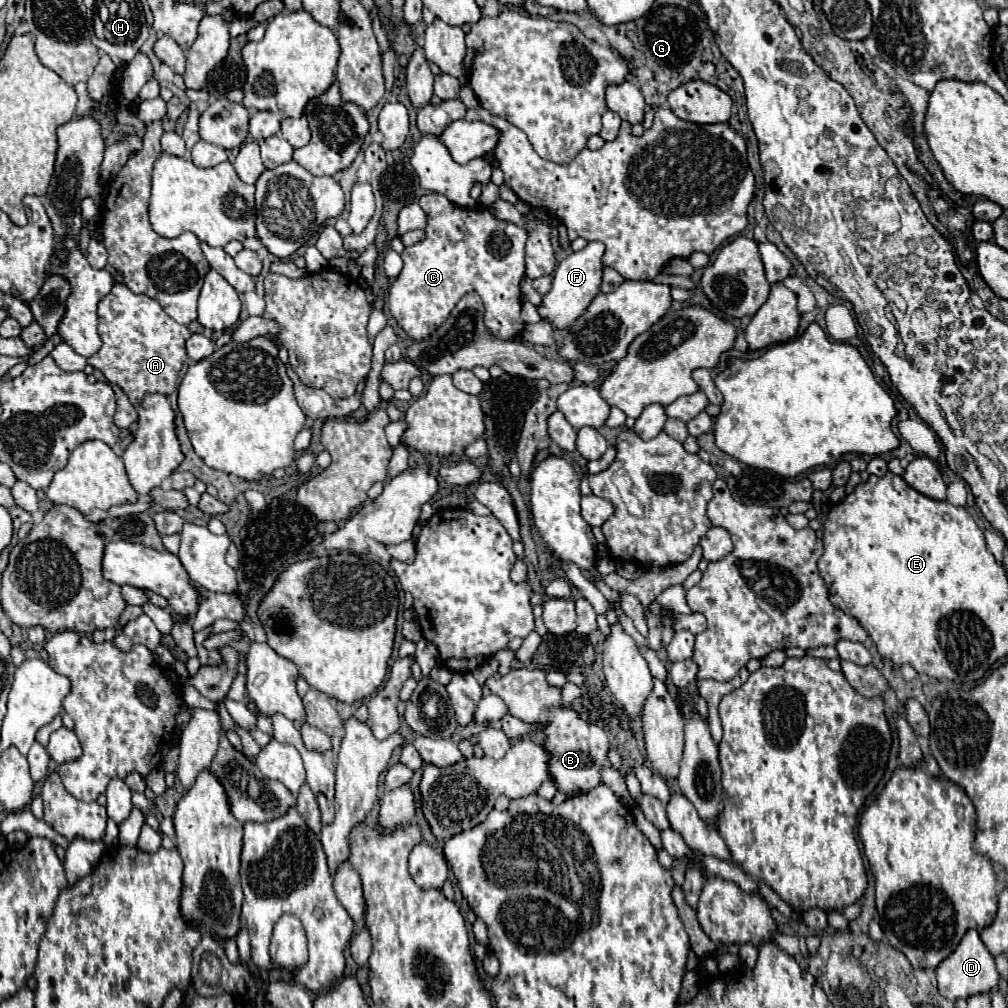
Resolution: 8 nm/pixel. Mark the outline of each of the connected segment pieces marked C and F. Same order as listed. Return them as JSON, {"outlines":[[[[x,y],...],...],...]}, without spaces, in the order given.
{"outlines":[[[[436,192],[424,194],[418,204],[428,216],[428,224],[424,228],[426,238],[414,246],[404,248],[404,252],[400,254],[404,260],[404,268],[398,274],[398,278],[392,282],[388,292],[388,308],[396,318],[396,322],[410,338],[414,340],[426,338],[430,330],[438,328],[448,318],[450,310],[464,294],[478,292],[486,306],[484,314],[486,328],[498,338],[516,340],[524,330],[524,322],[520,318],[520,306],[522,306],[520,280],[524,278],[524,246],[528,238],[526,230],[516,224],[498,220],[488,208],[462,208]]],[[[588,242],[588,246],[580,252],[572,252],[566,256],[554,270],[554,280],[550,292],[542,296],[540,306],[536,306],[538,314],[542,320],[550,322],[554,328],[564,330],[580,318],[594,296],[600,292],[600,282],[602,282],[602,254],[604,254],[604,244],[602,242]]]]}

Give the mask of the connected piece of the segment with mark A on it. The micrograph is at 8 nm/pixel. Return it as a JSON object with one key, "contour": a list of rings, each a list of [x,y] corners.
{"contour":[[[116,282],[112,292],[98,302],[98,318],[102,348],[88,358],[90,366],[98,368],[110,384],[118,384],[134,406],[142,402],[146,392],[172,394],[176,390],[180,370],[188,360],[184,342],[190,332],[186,326],[170,318],[156,300],[134,294]]]}

